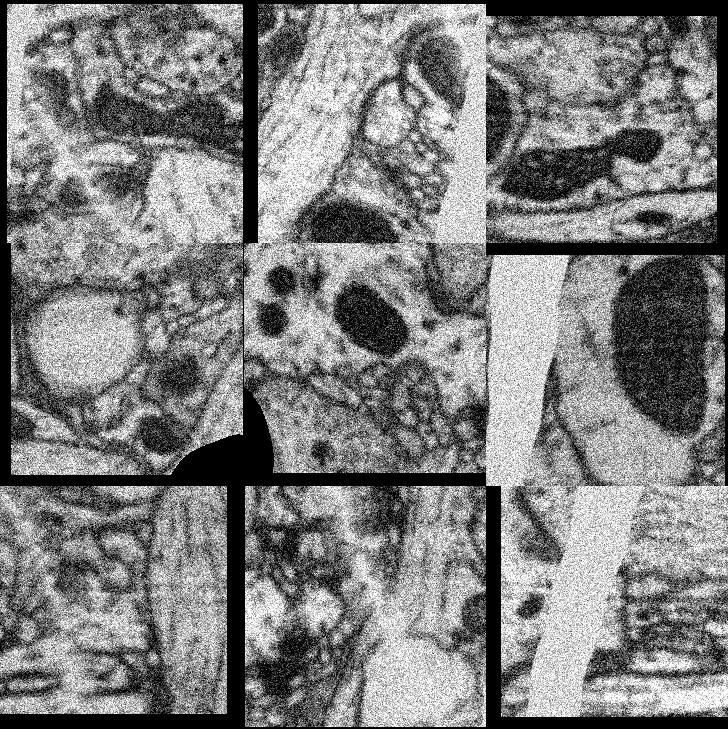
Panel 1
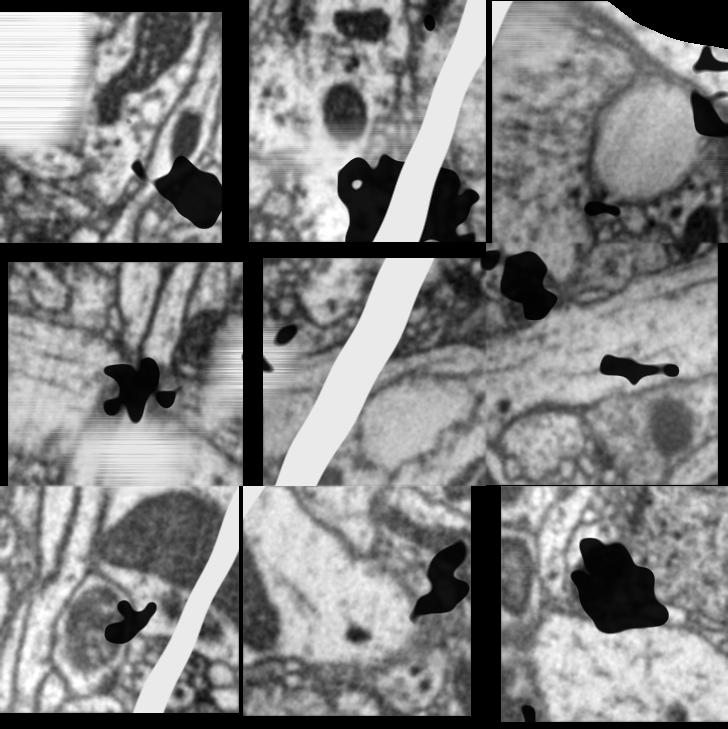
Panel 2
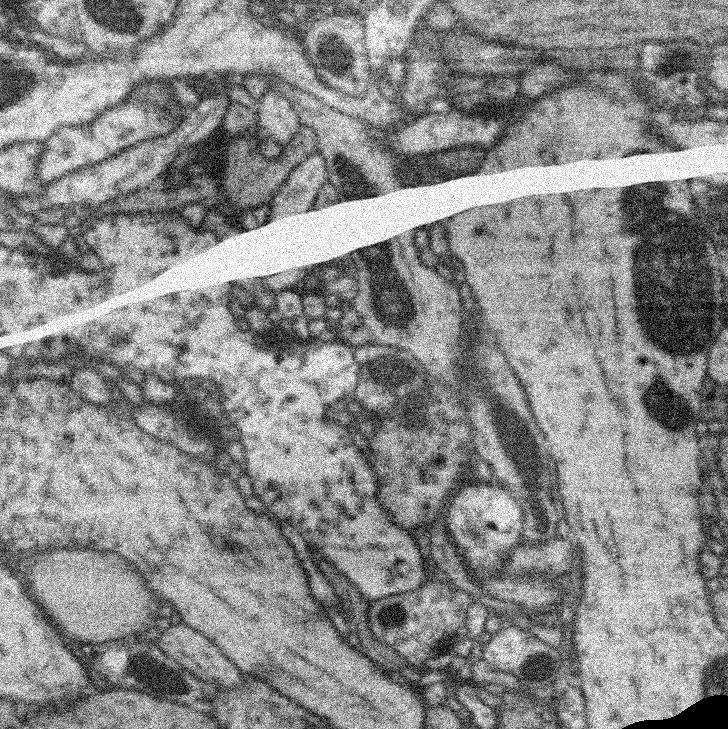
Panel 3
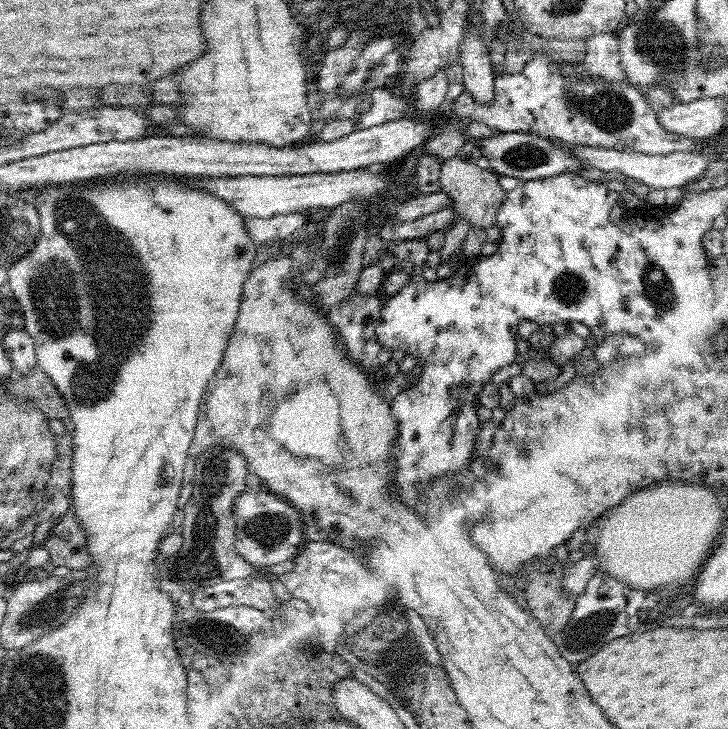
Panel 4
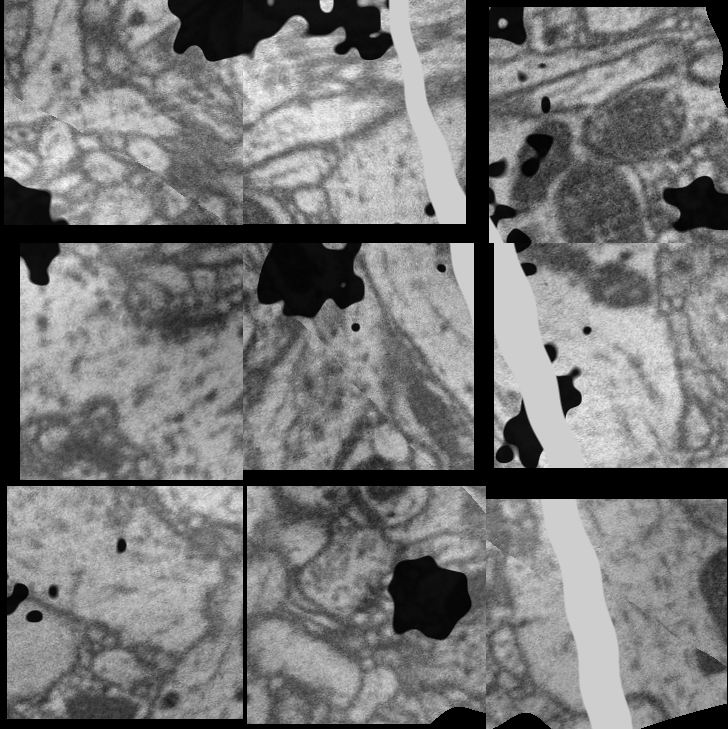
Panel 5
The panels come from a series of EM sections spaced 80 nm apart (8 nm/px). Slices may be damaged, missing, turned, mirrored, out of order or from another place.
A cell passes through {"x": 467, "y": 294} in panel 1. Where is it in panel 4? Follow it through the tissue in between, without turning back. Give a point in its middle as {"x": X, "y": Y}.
{"x": 477, "y": 194}

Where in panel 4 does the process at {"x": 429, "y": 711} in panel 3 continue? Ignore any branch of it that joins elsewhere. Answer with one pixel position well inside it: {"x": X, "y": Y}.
{"x": 355, "y": 701}

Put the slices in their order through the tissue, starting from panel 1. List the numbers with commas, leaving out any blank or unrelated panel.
1, 2, 4, 5, 3

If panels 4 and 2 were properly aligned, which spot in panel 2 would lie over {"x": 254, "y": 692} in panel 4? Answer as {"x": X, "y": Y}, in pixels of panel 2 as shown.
{"x": 676, "y": 568}

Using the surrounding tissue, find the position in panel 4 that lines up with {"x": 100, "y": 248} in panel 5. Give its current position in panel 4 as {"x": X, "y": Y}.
{"x": 498, "y": 184}

